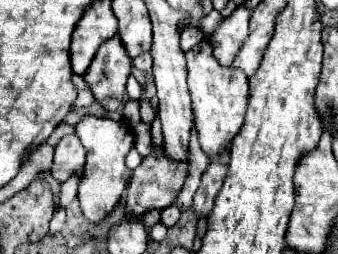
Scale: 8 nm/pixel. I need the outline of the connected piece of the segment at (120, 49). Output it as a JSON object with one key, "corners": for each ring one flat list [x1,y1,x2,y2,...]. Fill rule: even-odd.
{"corners":[[114,35,100,47,96,59,92,61,92,67,88,67,84,75,96,101,104,109,114,111,122,105,126,97,126,79,130,75,130,69,132,59,126,53,120,37]]}

